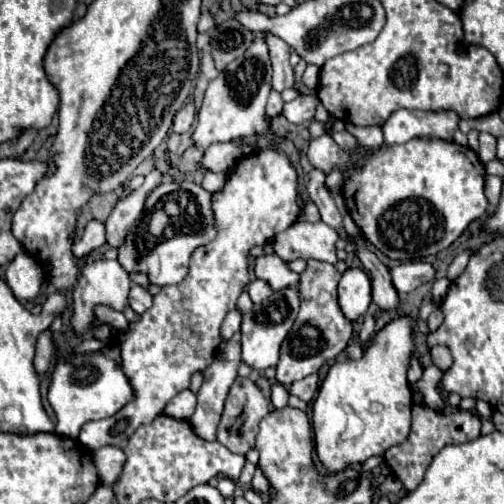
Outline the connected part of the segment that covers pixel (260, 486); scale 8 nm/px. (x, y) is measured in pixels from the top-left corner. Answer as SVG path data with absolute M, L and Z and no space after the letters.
M256 467L254 479L252 479L252 489L258 491L258 493L264 493L264 495L270 495L270 493L272 493L272 485L268 483L268 479L266 479L266 475L260 471L260 467Z

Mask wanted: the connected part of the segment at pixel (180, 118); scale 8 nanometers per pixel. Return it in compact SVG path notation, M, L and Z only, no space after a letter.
M188 103L188 105L184 105L184 107L176 113L172 131L176 131L176 133L186 133L186 131L192 127L194 119L196 119L196 107L194 107L194 103Z

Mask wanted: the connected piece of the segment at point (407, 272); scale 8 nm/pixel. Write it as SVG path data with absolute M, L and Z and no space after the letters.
M410 261L410 263L400 263L398 267L392 267L390 275L398 293L410 293L420 285L432 281L436 277L436 269L424 261Z

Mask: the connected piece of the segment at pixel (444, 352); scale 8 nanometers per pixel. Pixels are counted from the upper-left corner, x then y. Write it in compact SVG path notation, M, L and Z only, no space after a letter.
M436 345L436 347L432 347L430 349L430 353L432 353L432 363L440 369L440 371L448 371L450 369L450 365L452 365L452 357L450 357L450 351L446 349L446 347L440 347L440 345Z

